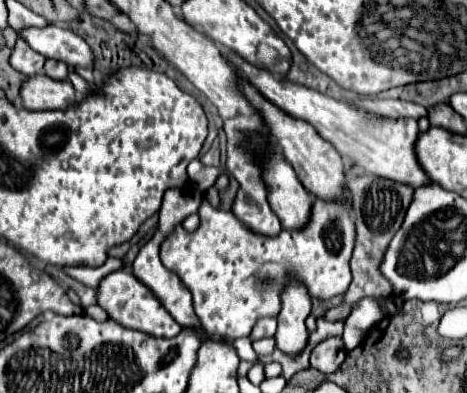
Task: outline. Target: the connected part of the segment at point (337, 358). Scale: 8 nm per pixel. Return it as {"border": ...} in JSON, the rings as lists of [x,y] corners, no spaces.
{"border":[[[342,338],[327,339],[319,342],[311,352],[311,368],[321,372],[335,372],[345,361],[347,356]]]}

